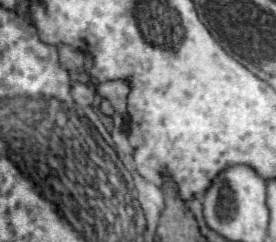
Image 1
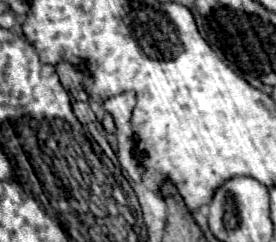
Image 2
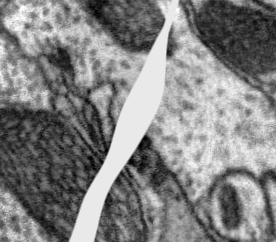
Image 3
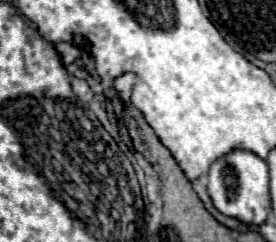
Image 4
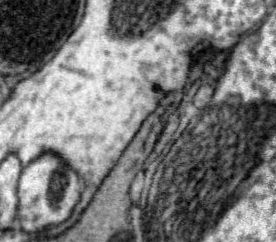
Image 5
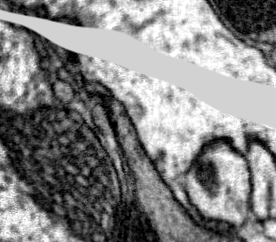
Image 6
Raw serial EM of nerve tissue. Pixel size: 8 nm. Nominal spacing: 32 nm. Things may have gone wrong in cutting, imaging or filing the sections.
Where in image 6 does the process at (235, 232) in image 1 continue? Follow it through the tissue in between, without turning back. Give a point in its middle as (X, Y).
(219, 183)

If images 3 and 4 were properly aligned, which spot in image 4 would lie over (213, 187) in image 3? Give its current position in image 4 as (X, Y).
(214, 166)

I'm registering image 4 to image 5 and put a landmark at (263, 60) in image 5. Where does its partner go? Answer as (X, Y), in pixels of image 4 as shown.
(20, 54)

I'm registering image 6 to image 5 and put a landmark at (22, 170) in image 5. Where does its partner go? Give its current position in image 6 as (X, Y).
(246, 162)

